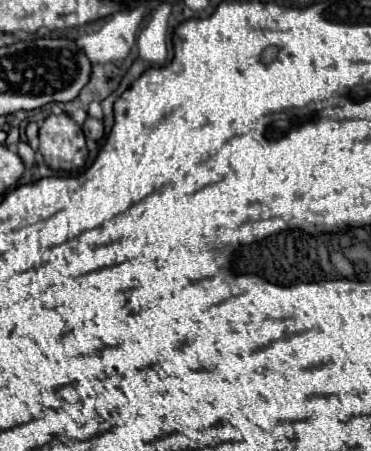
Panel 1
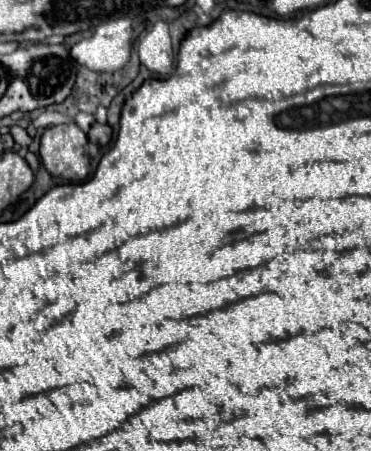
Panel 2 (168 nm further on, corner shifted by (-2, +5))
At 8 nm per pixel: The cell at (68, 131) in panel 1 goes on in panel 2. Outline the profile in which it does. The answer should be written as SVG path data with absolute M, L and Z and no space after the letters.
M76 123L48 127L40 139L40 159L50 175L84 181L90 173L86 133Z

